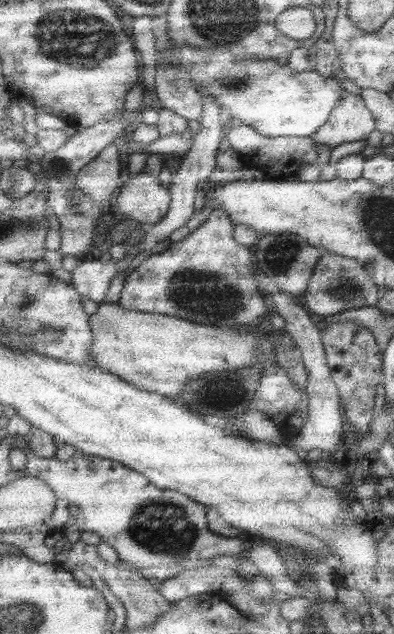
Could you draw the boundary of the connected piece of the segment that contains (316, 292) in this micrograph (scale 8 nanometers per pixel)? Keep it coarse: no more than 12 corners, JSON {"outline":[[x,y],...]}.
{"outline":[[322,251],[300,303],[316,319],[372,307],[358,261]]}

